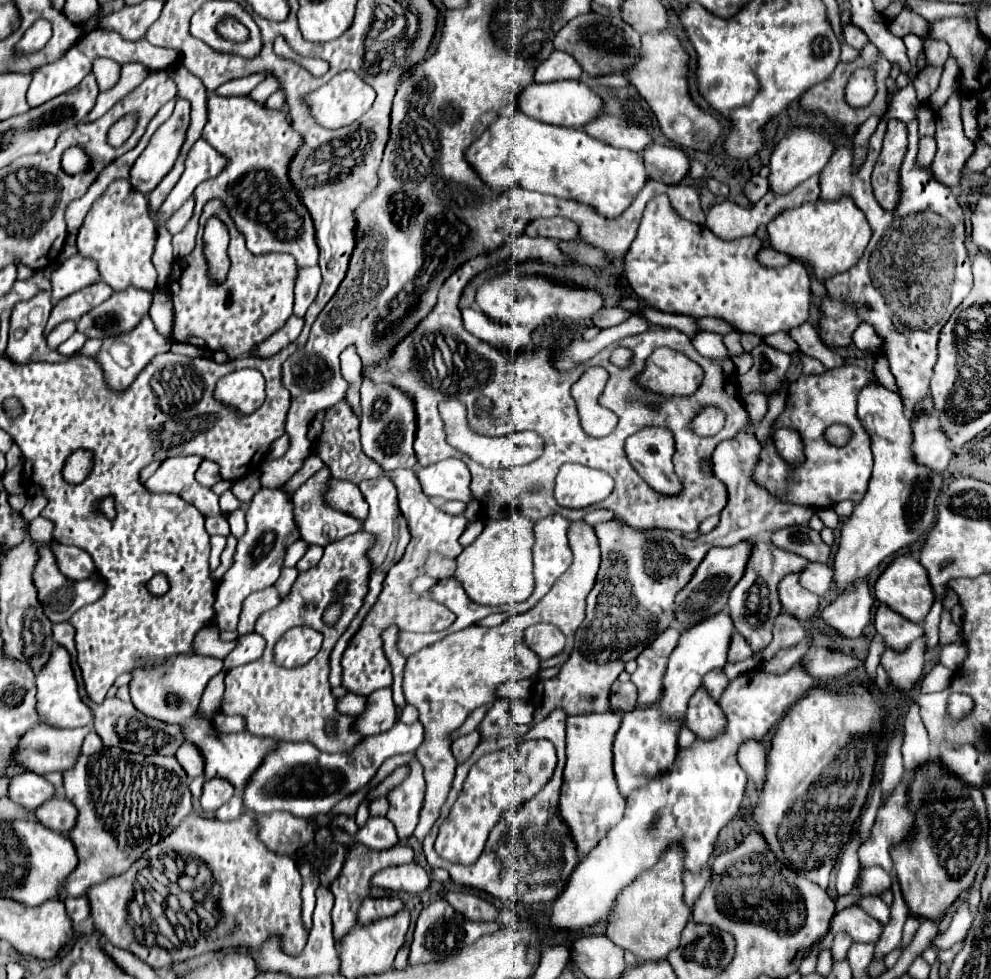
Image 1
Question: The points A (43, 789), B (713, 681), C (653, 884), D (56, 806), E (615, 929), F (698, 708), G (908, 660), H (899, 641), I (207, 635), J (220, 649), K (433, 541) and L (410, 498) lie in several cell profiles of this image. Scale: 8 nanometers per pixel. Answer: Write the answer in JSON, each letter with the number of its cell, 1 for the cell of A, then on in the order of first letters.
{"A":1,"B":2,"C":3,"D":4,"E":3,"F":5,"G":6,"H":7,"I":8,"J":8,"K":9,"L":9}

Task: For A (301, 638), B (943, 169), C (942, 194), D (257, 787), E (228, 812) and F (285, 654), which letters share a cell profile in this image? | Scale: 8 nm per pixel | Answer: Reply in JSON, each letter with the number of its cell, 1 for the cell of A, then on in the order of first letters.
{"A":1,"B":2,"C":3,"D":4,"E":5,"F":1}

